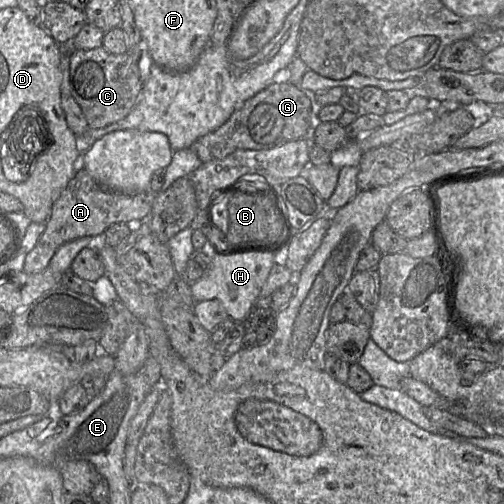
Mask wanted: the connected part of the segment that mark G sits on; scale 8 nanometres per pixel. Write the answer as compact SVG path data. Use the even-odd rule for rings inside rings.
M273 83L239 106L221 127L198 138L189 148L205 163L223 159L238 149L271 150L309 138L315 124L314 94L290 83Z

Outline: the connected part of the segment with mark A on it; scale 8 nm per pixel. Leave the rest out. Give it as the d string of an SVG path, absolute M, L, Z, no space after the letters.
M85 169L75 172L54 202L51 215L45 221L45 231L34 248L26 255L24 272L34 274L43 271L49 266L50 260L61 245L81 237L102 236L114 223L126 223L133 230L134 225L147 219L155 194L151 191L140 194L110 191L98 185Z

